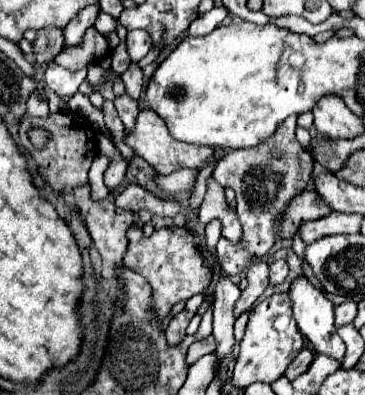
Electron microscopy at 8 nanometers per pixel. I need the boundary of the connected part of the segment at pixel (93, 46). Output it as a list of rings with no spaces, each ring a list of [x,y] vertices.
[[[93,26],[87,30],[83,44],[75,46],[75,48],[63,48],[61,54],[55,58],[55,62],[71,72],[87,68],[89,64],[97,64],[101,62],[101,58],[109,56],[109,42],[103,34],[99,34]]]

